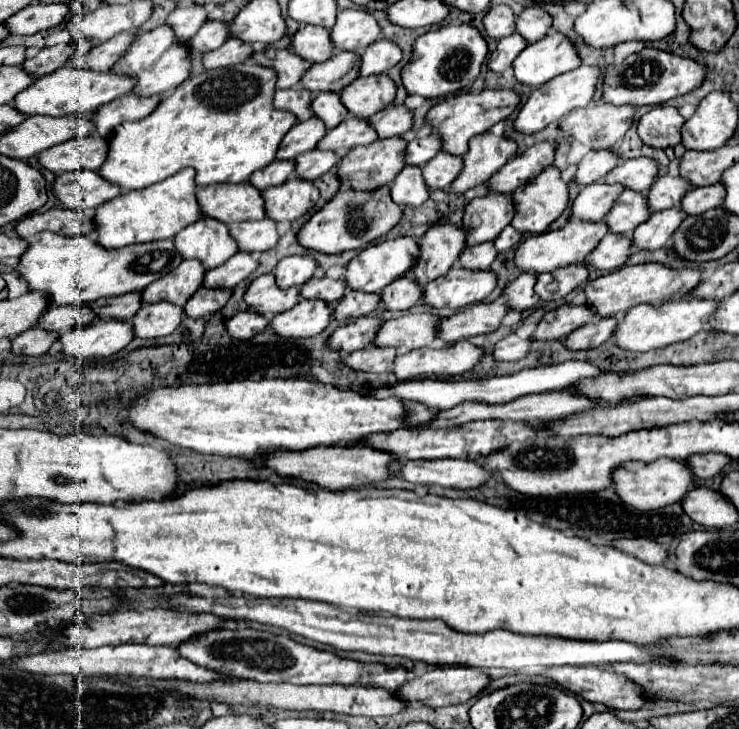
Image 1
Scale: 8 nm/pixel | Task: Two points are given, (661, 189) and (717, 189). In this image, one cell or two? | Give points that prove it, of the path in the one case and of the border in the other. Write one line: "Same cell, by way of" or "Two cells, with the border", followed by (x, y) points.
Two cells, with the border (679, 207), (682, 198), (688, 193), (688, 190), (691, 187)

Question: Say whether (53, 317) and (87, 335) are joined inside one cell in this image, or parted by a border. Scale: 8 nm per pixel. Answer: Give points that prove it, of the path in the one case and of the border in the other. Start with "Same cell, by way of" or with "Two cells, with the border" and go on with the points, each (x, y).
Two cells, with the border (58, 333), (67, 332), (68, 330), (73, 330), (74, 328), (79, 328), (82, 326), (87, 326), (88, 324), (91, 324), (97, 317)

